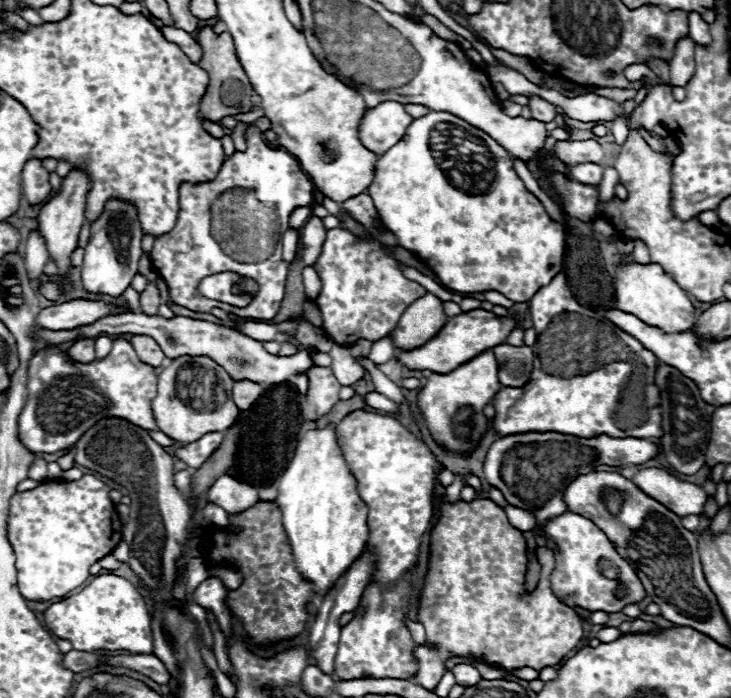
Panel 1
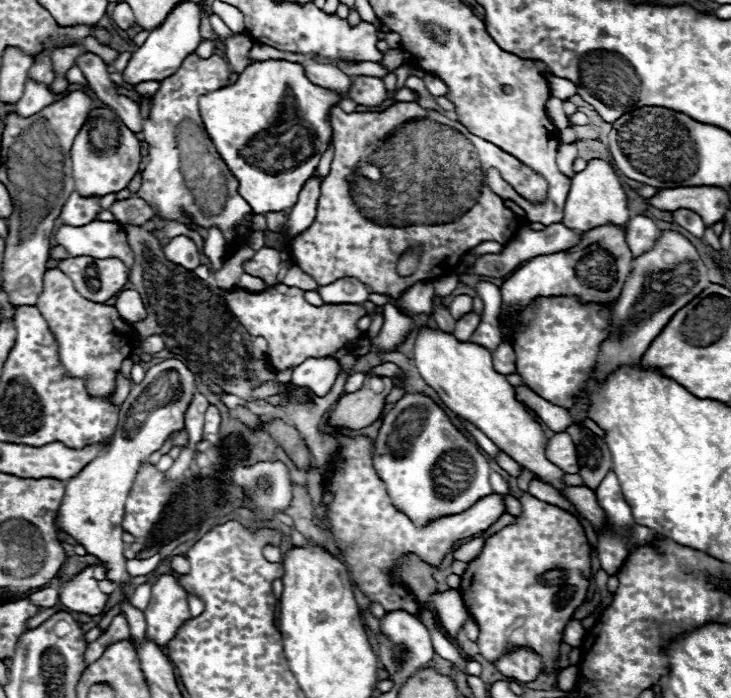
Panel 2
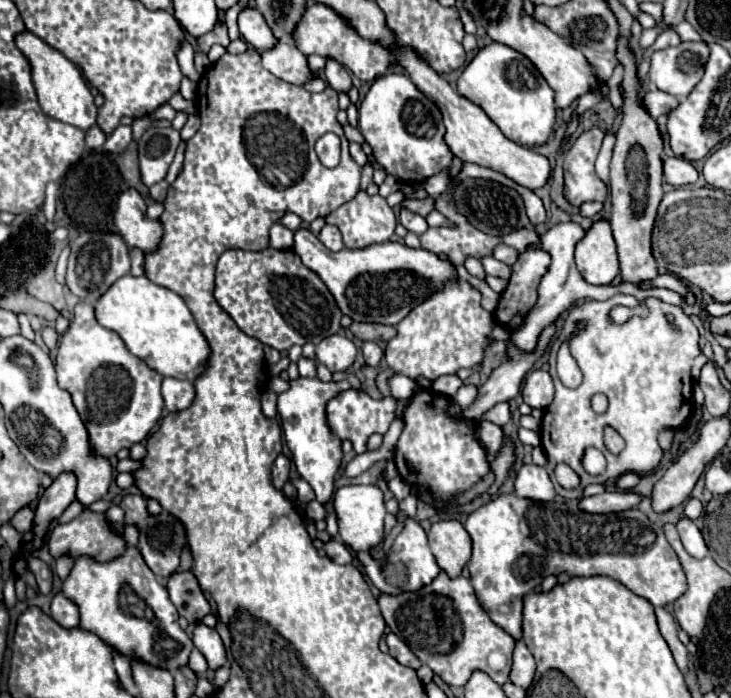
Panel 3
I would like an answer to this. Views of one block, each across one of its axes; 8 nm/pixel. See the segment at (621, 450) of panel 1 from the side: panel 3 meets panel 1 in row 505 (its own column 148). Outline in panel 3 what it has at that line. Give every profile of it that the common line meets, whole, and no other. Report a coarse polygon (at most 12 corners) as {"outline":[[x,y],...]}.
{"outline":[[142,494],[120,502],[150,570],[168,578],[188,544],[170,512],[150,514]]}

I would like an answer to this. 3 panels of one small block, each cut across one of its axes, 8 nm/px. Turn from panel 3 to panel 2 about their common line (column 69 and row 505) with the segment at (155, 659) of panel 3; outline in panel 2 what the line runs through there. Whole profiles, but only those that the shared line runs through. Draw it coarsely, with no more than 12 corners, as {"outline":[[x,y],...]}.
{"outline":[[420,326],[414,364],[460,418],[564,492],[596,530],[590,488],[564,486],[546,436],[492,352]]}

